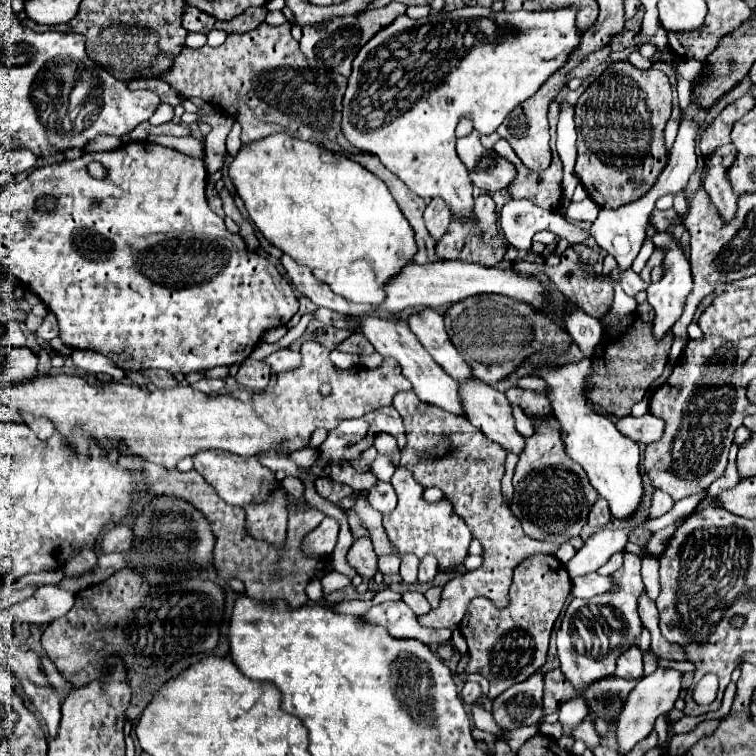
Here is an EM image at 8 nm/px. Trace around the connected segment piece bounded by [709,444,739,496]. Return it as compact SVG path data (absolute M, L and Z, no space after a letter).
M733 444L731 450L729 450L729 462L727 462L725 474L723 474L721 478L717 478L717 482L713 482L713 484L709 486L709 496L713 496L713 494L717 496L719 490L731 488L733 484L739 482L739 474L737 474L737 470L735 470L735 454L737 454L737 444Z

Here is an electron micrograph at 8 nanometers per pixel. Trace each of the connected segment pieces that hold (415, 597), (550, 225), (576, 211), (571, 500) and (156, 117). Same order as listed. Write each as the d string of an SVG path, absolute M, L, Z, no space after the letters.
M405 592L405 594L403 594L403 602L405 602L417 616L421 616L421 614L425 614L425 612L431 610L427 598L425 598L421 592Z
M509 200L503 210L501 210L501 232L505 234L505 240L515 246L517 250L531 250L533 244L533 234L537 230L551 230L557 234L557 238L567 238L571 244L581 244L589 234L587 230L583 230L581 226L569 224L565 222L565 218L559 212L551 212L551 210L543 210L539 206L535 206L529 200Z
M587 196L587 198L581 200L581 202L571 202L571 206L569 206L569 210L567 210L567 216L569 216L571 220L577 220L577 222L593 222L593 220L597 218L599 210L601 210L601 208Z
M545 422L535 424L535 434L525 438L527 446L519 456L513 476L513 514L521 520L527 536L535 540L547 540L555 546L579 536L587 522L587 514L597 500L595 488L589 484L585 470L573 462L561 442L561 434Z
M161 104L157 110L155 110L155 114L151 116L151 124L153 126L159 126L159 124L167 124L167 122L171 122L171 118L173 118L173 108L169 106L169 104Z

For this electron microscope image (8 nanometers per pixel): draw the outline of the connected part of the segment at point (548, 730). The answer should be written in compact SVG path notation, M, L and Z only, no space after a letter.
M543 722L543 724L539 726L539 730L541 730L541 734L551 736L553 740L559 740L561 734L563 734L563 726L561 726L561 722L555 722L555 724L547 724L547 722Z

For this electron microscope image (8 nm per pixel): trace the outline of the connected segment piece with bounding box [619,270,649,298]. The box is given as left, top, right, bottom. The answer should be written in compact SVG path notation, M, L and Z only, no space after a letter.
M627 270L625 274L621 274L621 278L619 278L619 280L621 280L619 284L623 286L625 294L627 294L627 296L633 296L633 298L635 298L639 292L647 290L647 286L649 286L649 284L647 284L647 282L643 282L643 280L641 280L641 276L639 276L639 274L635 274L633 270Z

